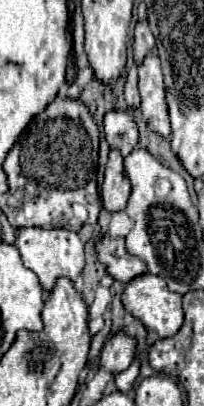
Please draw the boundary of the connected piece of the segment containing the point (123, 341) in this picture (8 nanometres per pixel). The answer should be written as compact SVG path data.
M116 332L102 348L100 364L112 374L122 372L134 360L134 352L136 352L136 338L126 332Z

